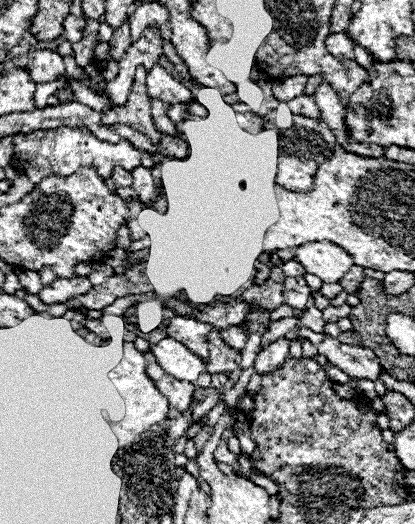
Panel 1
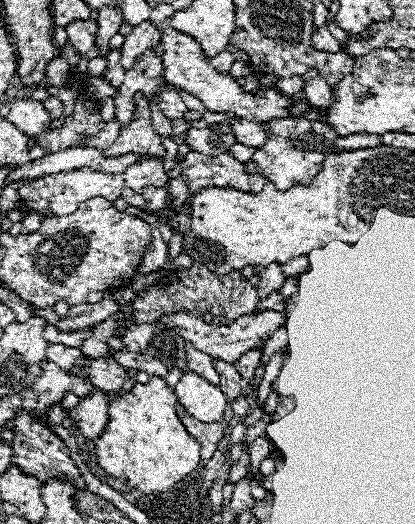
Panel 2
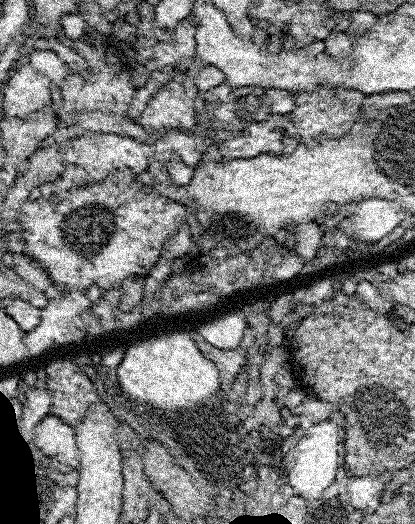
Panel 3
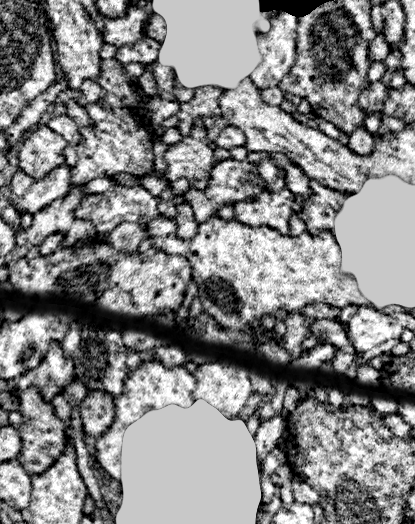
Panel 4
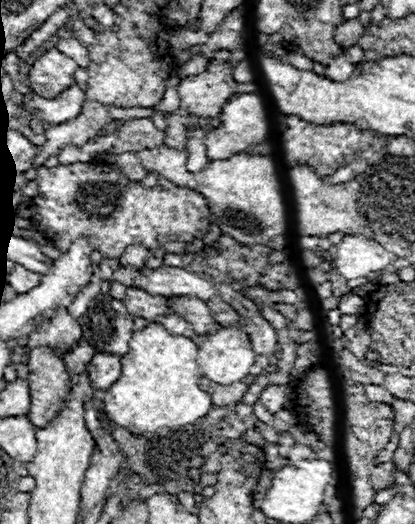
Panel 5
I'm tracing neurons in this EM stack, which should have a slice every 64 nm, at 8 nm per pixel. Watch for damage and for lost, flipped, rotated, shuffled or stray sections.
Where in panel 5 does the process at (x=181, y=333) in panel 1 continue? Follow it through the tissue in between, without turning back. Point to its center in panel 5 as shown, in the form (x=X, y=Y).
(x=195, y=310)

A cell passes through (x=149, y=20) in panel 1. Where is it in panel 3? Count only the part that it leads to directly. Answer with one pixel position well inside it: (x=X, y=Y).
(x=178, y=6)

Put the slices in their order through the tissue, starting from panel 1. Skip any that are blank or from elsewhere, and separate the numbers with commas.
1, 2, 3, 4, 5

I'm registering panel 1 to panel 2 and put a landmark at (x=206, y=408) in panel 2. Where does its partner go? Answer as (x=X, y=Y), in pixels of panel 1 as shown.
(x=184, y=368)

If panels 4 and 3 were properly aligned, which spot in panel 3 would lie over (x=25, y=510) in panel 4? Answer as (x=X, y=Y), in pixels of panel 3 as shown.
(x=73, y=459)

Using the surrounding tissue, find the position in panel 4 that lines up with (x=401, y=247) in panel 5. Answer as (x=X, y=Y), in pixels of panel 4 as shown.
(x=414, y=317)

